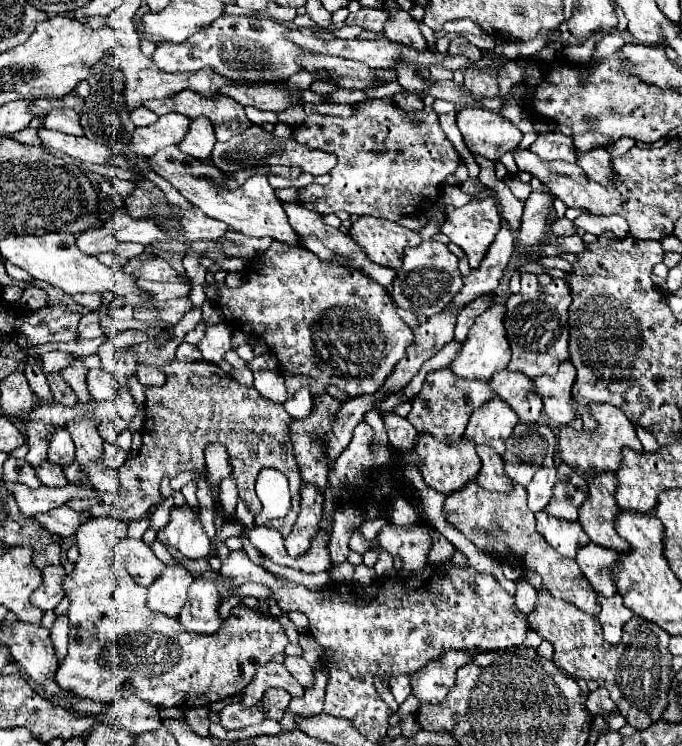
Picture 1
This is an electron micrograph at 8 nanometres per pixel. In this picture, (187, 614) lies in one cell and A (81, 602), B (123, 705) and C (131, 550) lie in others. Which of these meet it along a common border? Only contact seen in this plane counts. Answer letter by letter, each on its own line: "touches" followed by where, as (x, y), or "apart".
A: touches (197, 633)
B: apart
C: apart

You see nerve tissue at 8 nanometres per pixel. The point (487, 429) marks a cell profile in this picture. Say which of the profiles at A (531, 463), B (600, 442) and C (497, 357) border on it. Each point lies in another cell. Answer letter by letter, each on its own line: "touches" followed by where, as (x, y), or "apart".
A: touches (504, 444)
B: apart
C: apart

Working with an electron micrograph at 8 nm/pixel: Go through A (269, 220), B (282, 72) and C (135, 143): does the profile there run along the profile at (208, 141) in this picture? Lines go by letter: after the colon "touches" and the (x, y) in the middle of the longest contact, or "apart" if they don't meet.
A: touches (189, 155)
B: apart
C: touches (185, 132)

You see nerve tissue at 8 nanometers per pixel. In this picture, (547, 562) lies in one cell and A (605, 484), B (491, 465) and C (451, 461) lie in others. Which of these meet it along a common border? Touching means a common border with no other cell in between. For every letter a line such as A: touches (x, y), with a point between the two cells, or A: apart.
A: apart
B: touches (495, 491)
C: touches (462, 489)

